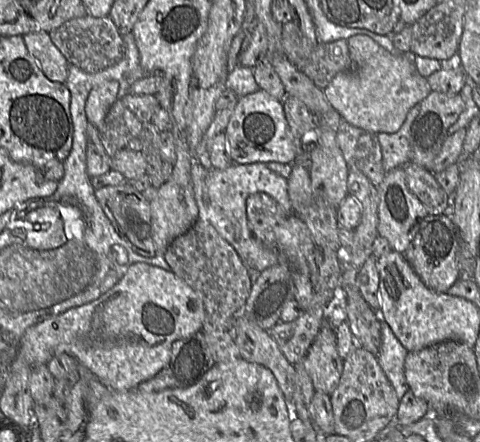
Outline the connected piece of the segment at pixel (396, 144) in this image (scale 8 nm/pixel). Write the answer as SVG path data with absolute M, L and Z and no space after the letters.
M420 102L408 112L403 124L394 133L378 133L377 138L382 150L383 169L395 169L411 163L410 132L411 125L420 111Z

